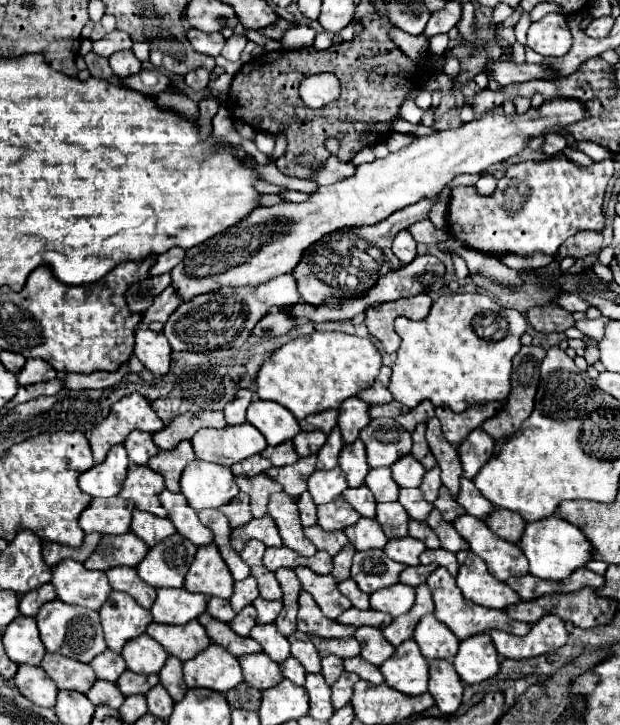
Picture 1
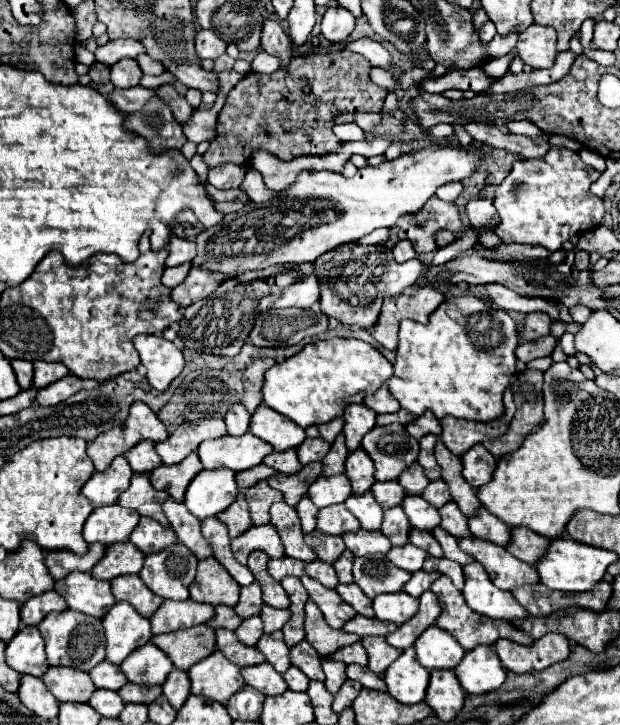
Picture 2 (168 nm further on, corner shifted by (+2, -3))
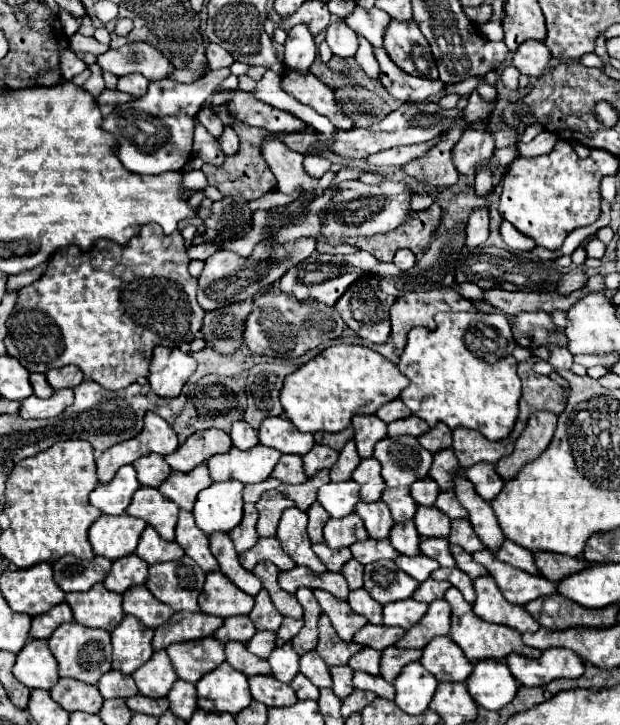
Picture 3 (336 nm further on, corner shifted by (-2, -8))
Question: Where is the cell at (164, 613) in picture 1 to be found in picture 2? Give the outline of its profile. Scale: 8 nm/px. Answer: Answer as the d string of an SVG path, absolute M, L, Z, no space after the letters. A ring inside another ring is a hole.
M165 600L161 608L151 616L151 632L163 634L163 632L175 632L183 628L191 628L197 624L205 624L215 616L215 608L209 604L197 604L193 600L185 602L173 602Z

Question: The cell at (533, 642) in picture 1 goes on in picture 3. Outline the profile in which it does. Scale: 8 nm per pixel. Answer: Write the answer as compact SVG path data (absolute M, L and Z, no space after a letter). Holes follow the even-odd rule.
M545 649L539 659L515 653L505 659L513 677L525 687L539 687L553 679L577 679L583 675L583 661L571 649Z

